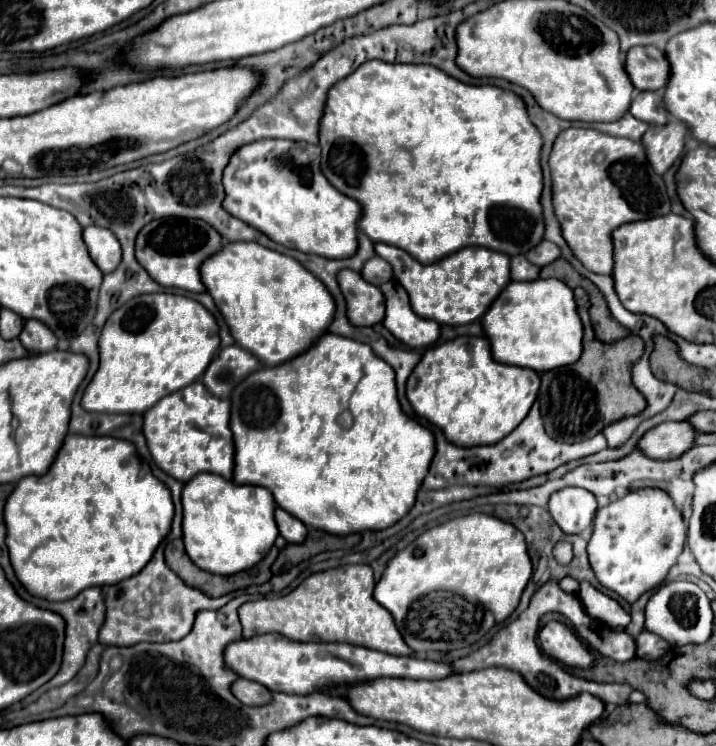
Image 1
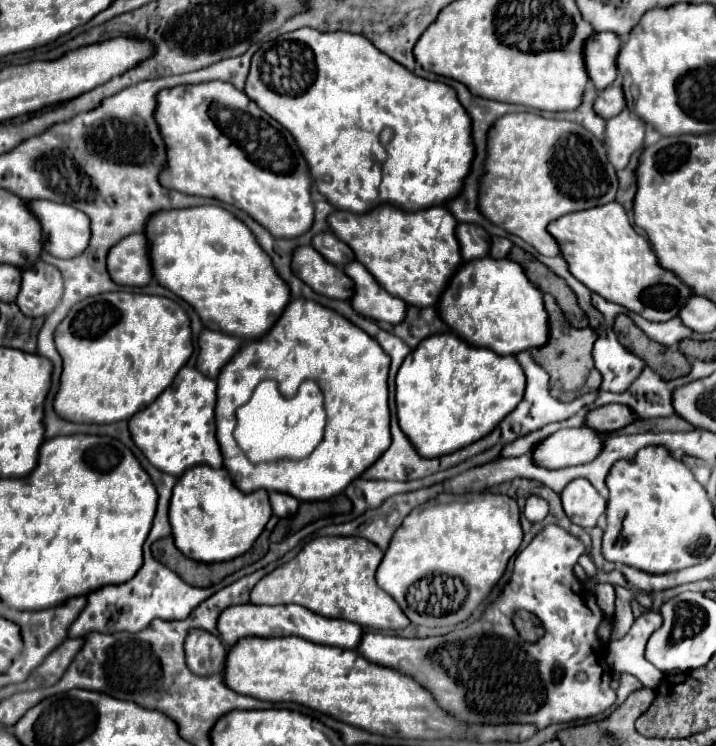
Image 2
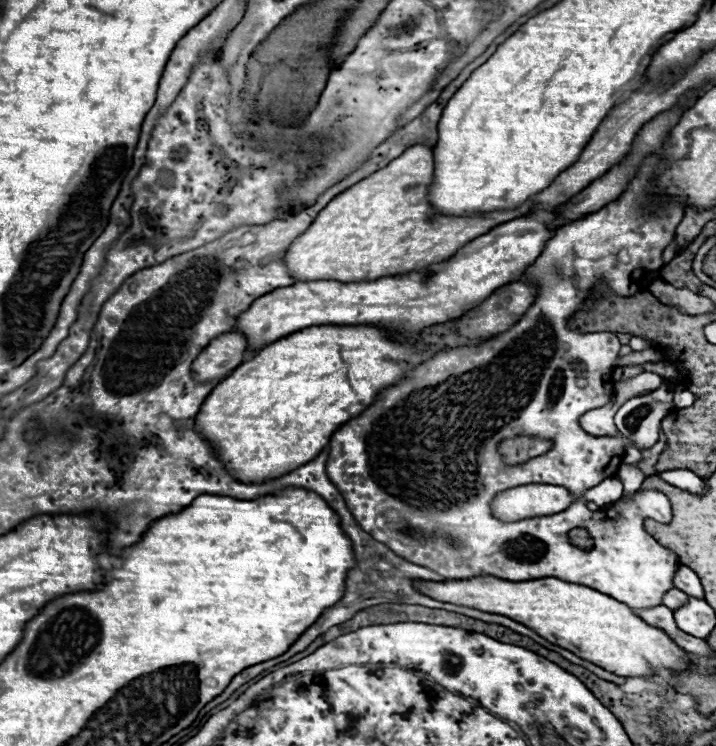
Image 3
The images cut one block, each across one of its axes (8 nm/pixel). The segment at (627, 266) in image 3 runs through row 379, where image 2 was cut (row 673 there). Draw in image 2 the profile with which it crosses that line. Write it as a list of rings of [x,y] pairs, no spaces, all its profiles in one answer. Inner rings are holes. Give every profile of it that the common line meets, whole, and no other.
[[[548,525],[517,555],[510,584],[472,626],[434,638],[400,638],[366,632],[358,652],[370,662],[378,662],[380,666],[388,666],[406,676],[412,676],[434,694],[436,702],[444,710],[470,724],[518,722],[534,724],[538,730],[542,730],[550,724],[596,716],[614,704],[616,692],[610,688],[612,670],[606,664],[606,644],[598,638],[598,626],[604,620],[604,612],[596,604],[594,594],[584,588],[572,570],[584,553],[585,546],[579,538],[560,526]],[[518,608],[530,610],[542,620],[546,634],[540,638],[540,642],[522,644],[520,648],[520,636],[514,634],[512,628],[512,614]]]

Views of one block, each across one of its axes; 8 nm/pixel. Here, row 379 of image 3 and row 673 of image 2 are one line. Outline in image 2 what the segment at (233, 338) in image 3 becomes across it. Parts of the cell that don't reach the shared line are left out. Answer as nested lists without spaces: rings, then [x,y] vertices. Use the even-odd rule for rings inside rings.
[[[190,630],[186,644],[186,664],[198,676],[222,674],[226,668],[228,650],[222,646],[218,636],[202,630]]]

